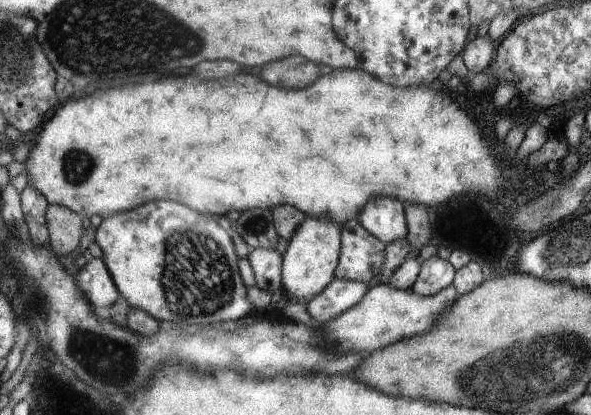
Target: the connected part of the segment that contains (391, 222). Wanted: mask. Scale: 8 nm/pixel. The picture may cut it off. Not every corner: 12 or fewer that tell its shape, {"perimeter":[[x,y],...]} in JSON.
{"perimeter":[[373,197],[357,217],[386,245],[408,236],[397,199]]}

